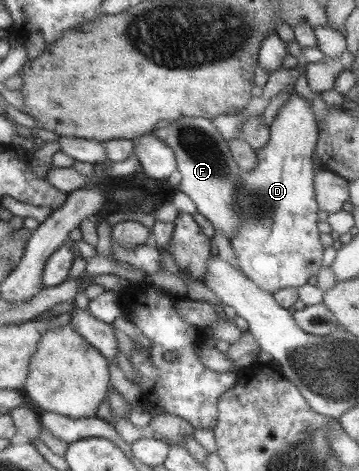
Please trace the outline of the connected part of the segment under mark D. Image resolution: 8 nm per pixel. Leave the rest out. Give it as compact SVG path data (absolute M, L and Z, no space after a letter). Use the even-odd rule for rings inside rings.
M296 91L291 93L283 105L269 125L268 144L256 152L256 166L240 177L240 184L234 194L234 206L236 215L240 215L240 222L236 224L229 241L240 271L260 289L271 294L286 287L300 287L309 277L316 276L322 265L323 254L322 244L318 240L318 205L314 199L315 172L312 163L318 126L308 102Z

